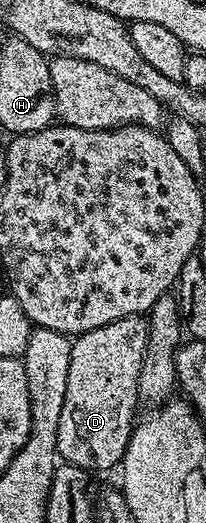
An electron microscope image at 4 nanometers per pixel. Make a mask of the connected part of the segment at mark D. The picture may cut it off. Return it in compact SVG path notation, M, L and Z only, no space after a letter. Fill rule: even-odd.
M132 315L119 321L111 321L99 329L91 329L72 340L71 365L67 365L67 397L63 397L63 413L59 413L57 430L57 454L70 467L81 467L87 473L109 471L125 458L125 450L135 426L133 414L139 408L137 386L139 369L143 365L143 353L149 332L148 318Z

